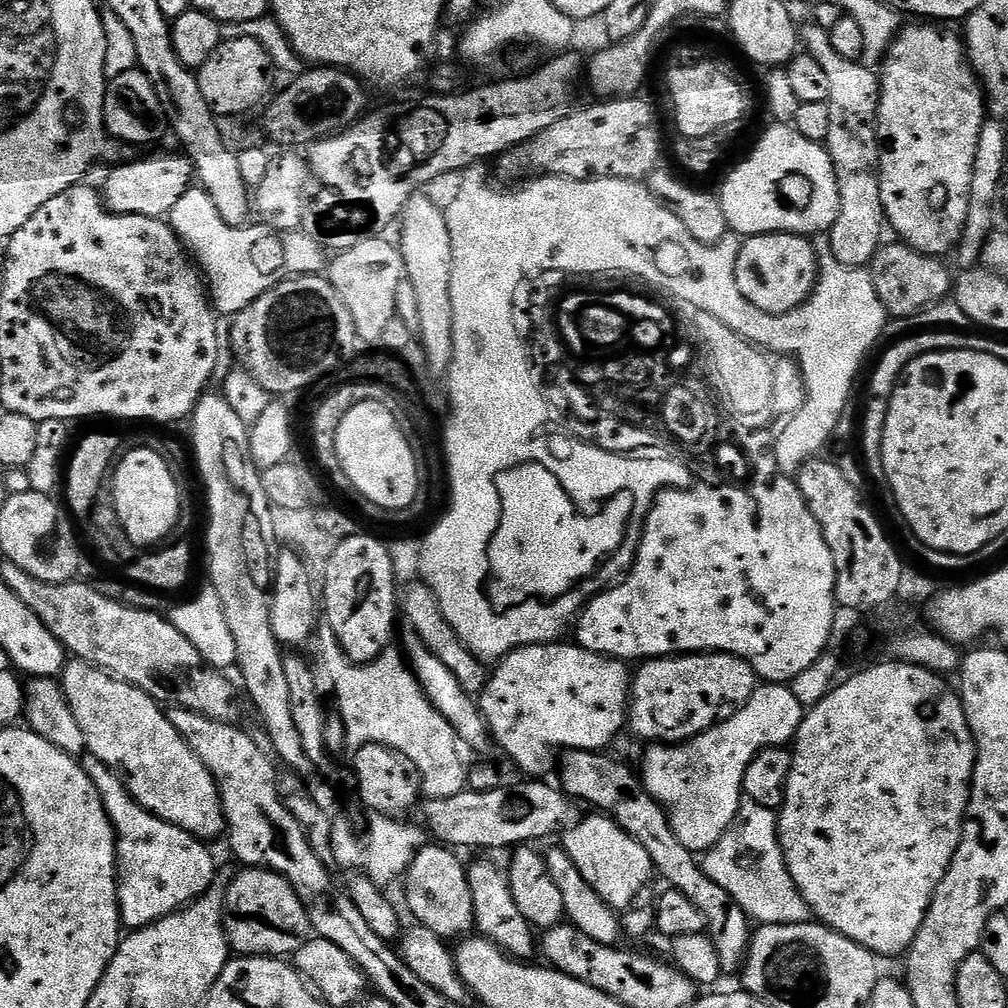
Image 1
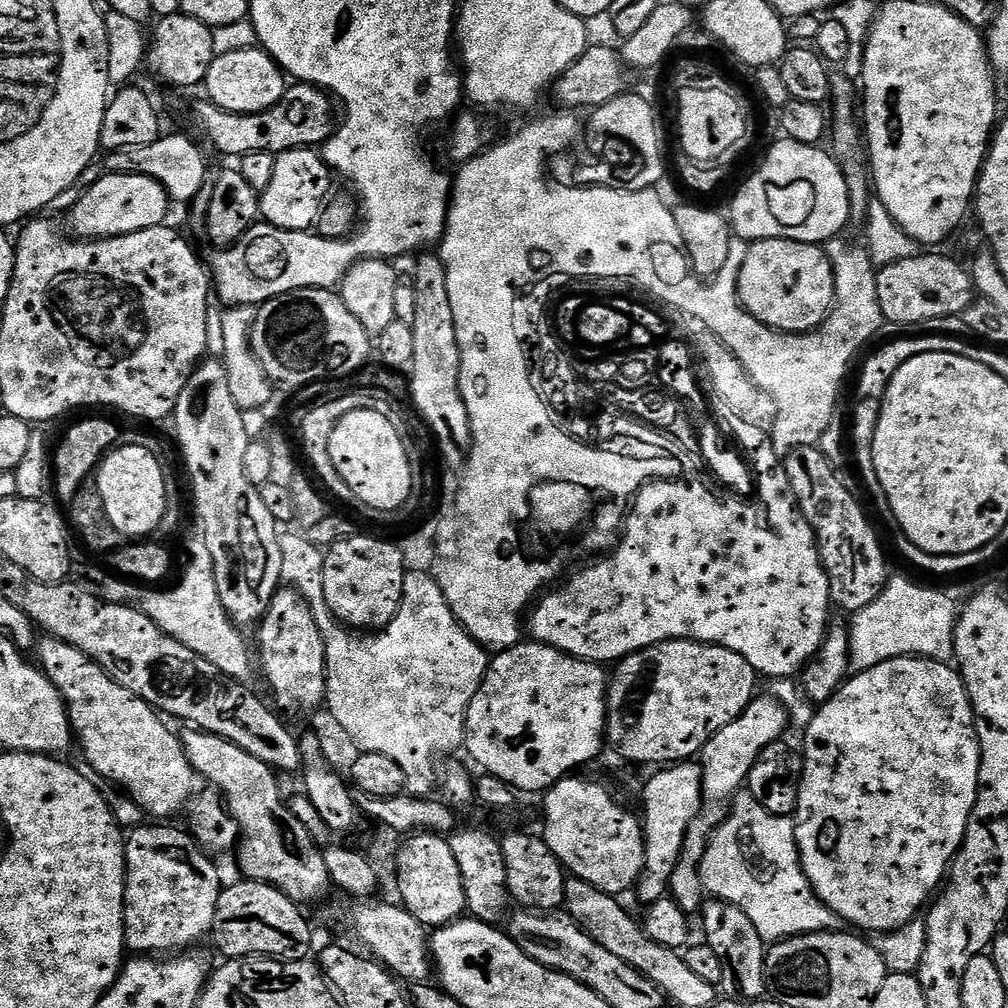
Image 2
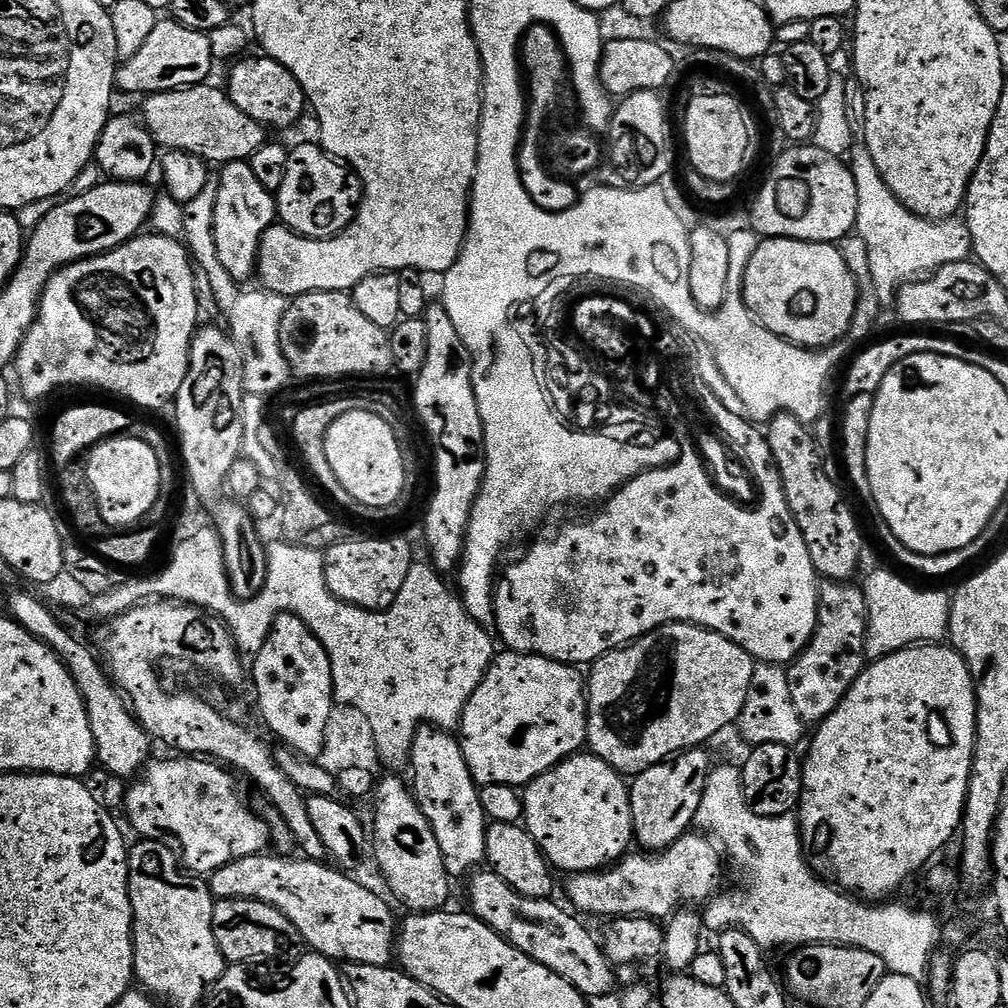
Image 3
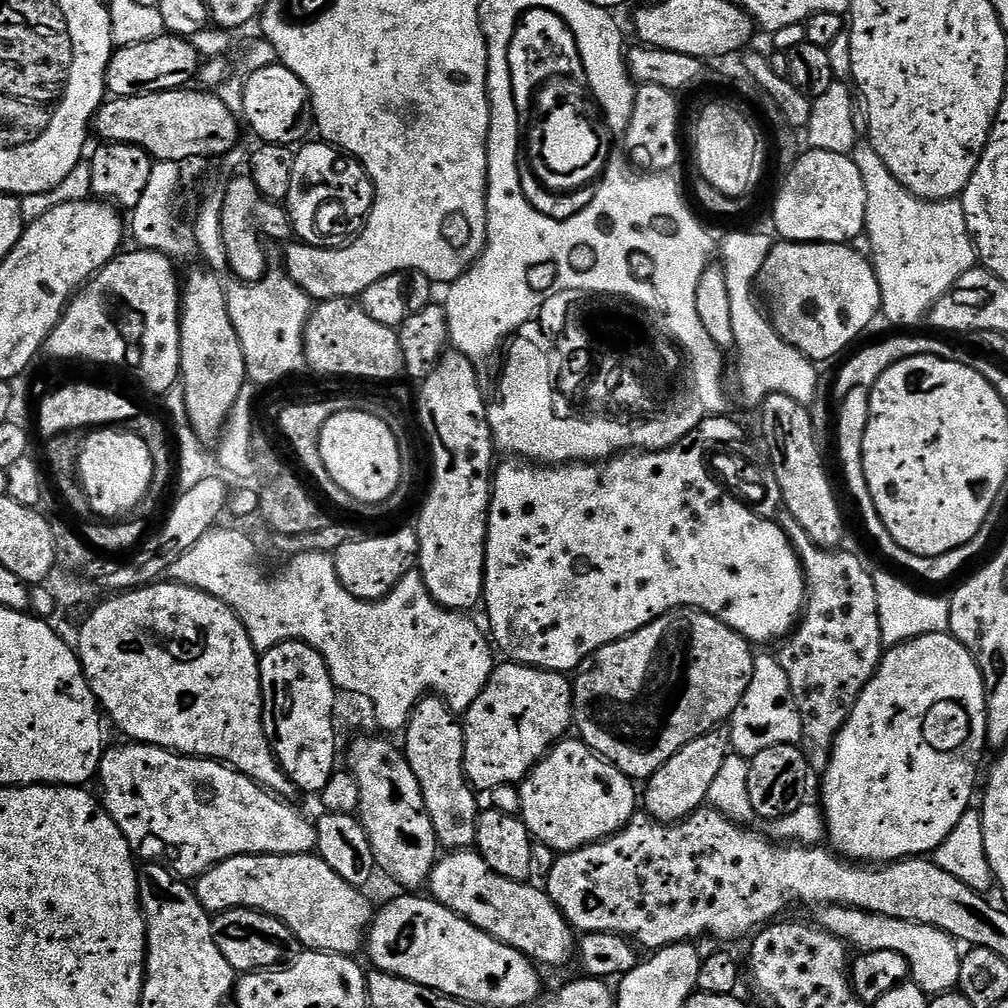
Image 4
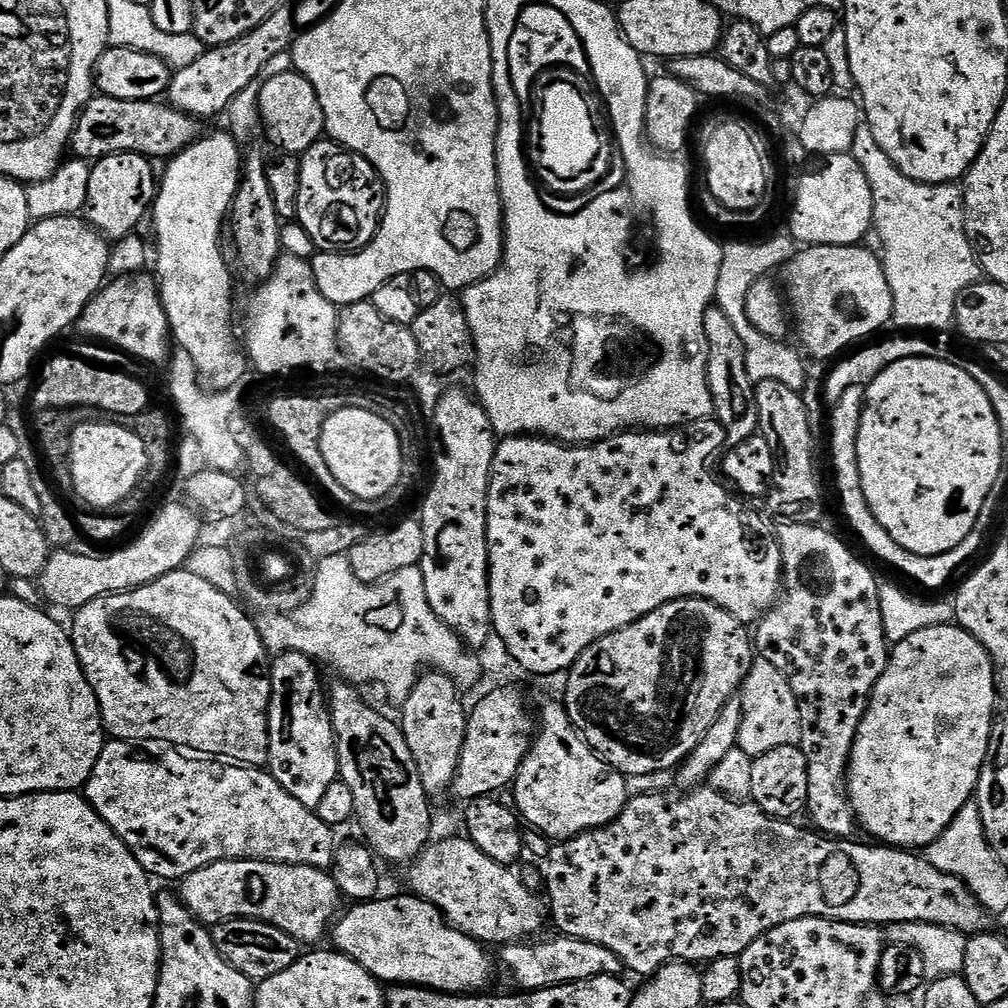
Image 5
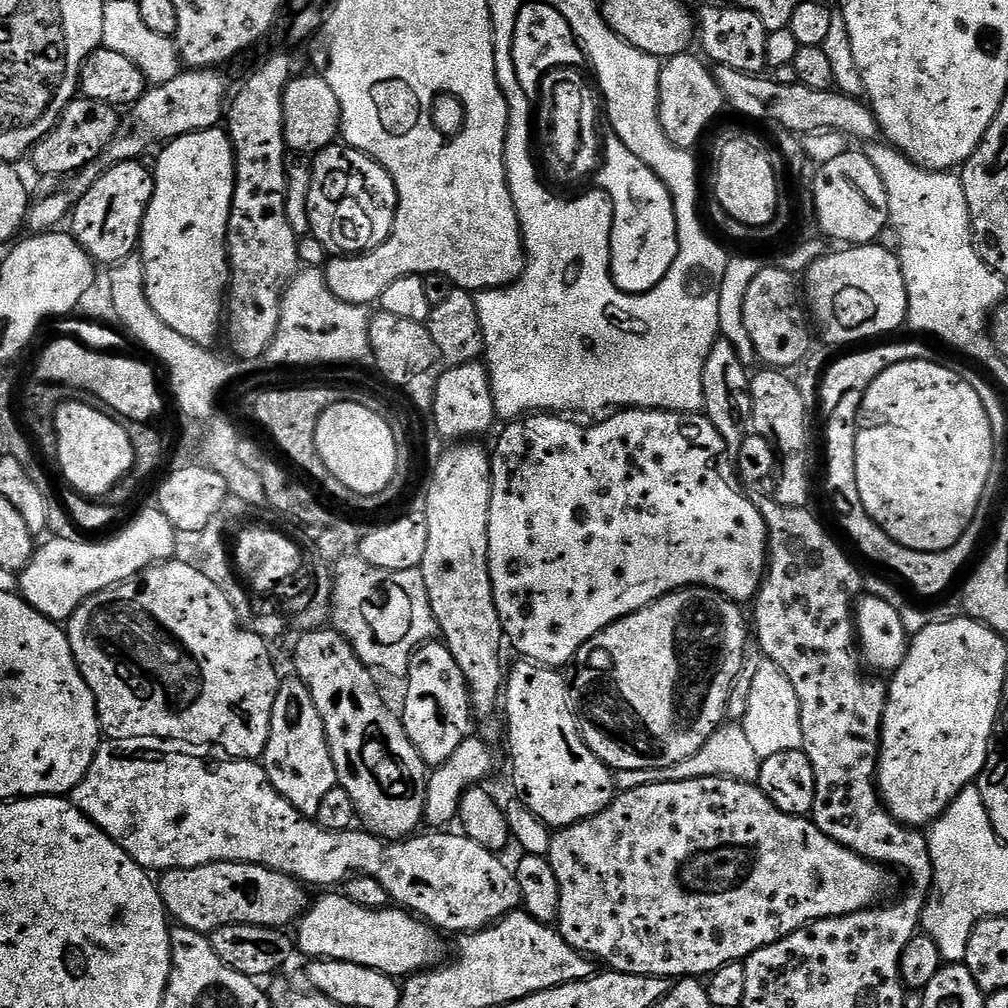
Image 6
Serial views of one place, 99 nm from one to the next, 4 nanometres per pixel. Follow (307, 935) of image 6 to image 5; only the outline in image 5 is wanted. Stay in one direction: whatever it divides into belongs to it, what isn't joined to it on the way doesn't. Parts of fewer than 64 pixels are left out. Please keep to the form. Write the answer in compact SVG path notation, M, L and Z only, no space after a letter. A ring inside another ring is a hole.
M415 894L407 895L392 896L389 900L377 898L353 903L352 909L348 913L345 911L331 929L330 940L336 943L333 945L345 956L362 965L371 976L392 986L414 984L421 988L434 988L437 992L453 994L476 994L487 989L484 987L492 980L492 960L488 957L489 949L480 941L449 924L430 902L421 900Z

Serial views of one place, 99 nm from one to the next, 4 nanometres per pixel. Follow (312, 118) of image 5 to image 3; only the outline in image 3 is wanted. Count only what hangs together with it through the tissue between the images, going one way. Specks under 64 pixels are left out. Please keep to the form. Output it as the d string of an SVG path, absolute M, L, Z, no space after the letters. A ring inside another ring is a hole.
M241 59L231 65L233 68L228 76L226 91L234 106L238 106L238 110L250 114L250 118L254 118L269 129L288 128L291 124L298 123L304 108L306 112L306 97L294 74L290 74L290 70L286 70L286 66L282 66L276 60L248 59Z

